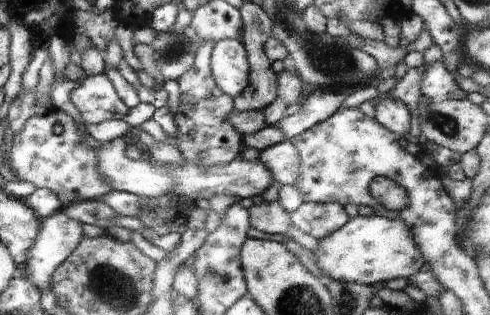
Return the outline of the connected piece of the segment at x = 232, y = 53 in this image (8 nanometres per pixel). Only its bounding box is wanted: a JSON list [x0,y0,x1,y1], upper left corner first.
[210,39,250,99]

